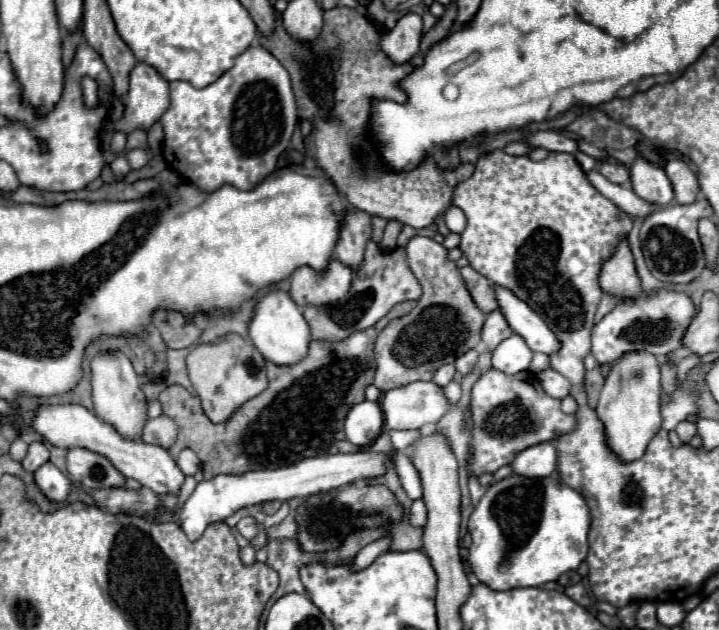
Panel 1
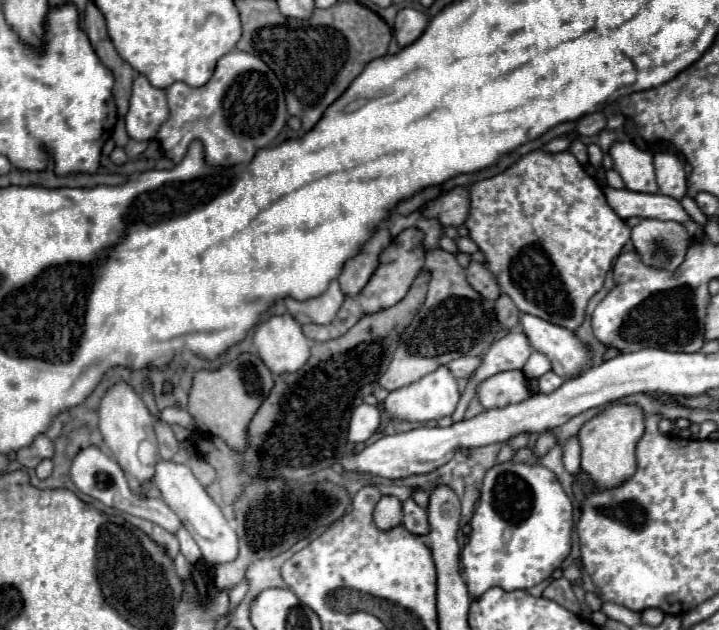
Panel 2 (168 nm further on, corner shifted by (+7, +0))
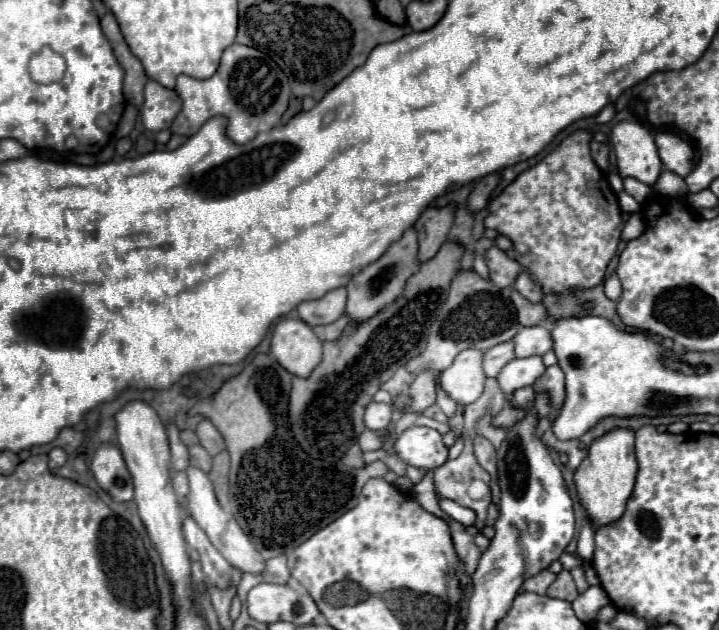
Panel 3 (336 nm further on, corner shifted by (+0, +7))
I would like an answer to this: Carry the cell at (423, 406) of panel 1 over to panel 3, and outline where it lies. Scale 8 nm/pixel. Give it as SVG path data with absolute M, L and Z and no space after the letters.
M464 350L456 356L450 368L440 372L436 386L442 388L458 406L474 402L484 388L486 374L482 370L482 352Z

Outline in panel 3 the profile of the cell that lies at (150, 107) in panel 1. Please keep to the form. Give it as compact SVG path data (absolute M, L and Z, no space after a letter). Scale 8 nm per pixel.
M152 78L146 82L144 104L140 110L142 124L146 130L158 132L158 130L170 128L170 124L176 118L176 114L180 112L180 108L182 108L182 100L174 90L164 88L162 84L158 84Z

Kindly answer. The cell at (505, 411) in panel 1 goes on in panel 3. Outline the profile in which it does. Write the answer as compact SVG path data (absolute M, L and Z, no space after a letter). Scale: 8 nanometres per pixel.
M530 356L530 358L514 358L510 360L498 374L498 384L500 390L506 396L512 396L516 390L532 386L542 374L544 374L544 364L540 356Z

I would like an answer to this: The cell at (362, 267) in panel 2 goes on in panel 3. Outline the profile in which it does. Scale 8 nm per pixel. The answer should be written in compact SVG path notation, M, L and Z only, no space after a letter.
M414 228L406 230L404 236L400 240L396 240L394 244L390 244L390 248L376 260L372 262L368 268L364 268L362 272L358 272L346 286L348 290L348 306L346 312L352 320L366 320L372 318L382 306L390 304L392 300L398 298L398 294L402 292L404 282L418 270L418 260L416 260L416 250L418 250L418 242L416 242L416 232Z

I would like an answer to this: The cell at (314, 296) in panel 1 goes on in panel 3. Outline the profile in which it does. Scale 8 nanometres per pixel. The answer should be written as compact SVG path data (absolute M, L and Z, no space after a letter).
M336 288L318 300L300 304L296 310L306 324L330 324L344 314L346 288Z

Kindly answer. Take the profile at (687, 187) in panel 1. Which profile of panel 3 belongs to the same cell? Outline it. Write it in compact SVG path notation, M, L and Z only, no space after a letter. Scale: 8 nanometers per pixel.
M658 132L656 146L664 168L686 178L692 170L692 146L672 132Z

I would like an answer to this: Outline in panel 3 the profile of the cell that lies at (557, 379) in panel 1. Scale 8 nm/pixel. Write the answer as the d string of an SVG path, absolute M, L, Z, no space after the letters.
M560 366L546 368L544 376L540 376L540 380L536 380L534 390L538 390L538 392L546 390L552 394L552 414L538 424L538 434L542 434L544 430L550 428L550 422L558 416L558 412L564 404L564 372L562 372L562 368Z

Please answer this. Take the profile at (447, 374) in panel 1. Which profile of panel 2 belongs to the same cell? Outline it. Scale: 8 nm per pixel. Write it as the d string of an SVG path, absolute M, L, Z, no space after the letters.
M461 357L461 359L455 359L453 363L449 363L449 369L459 379L469 379L477 371L479 365L481 365L481 357Z

